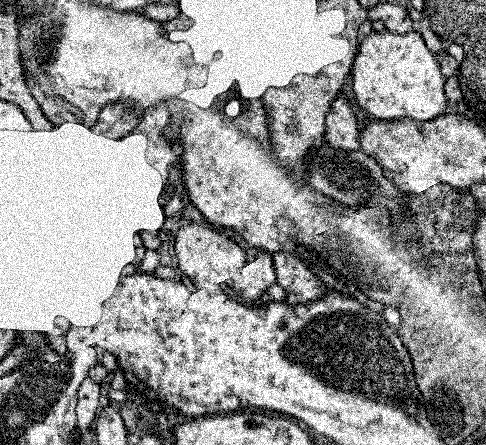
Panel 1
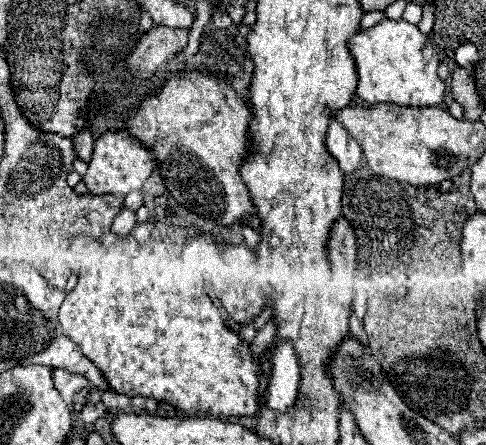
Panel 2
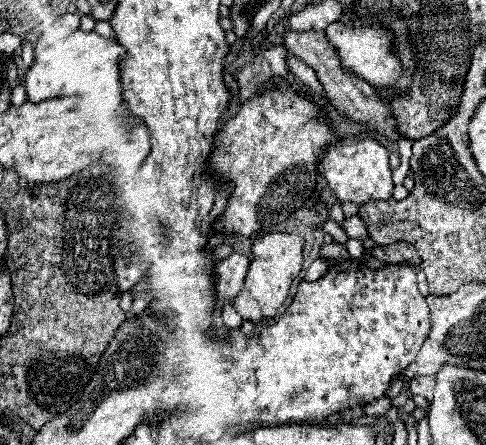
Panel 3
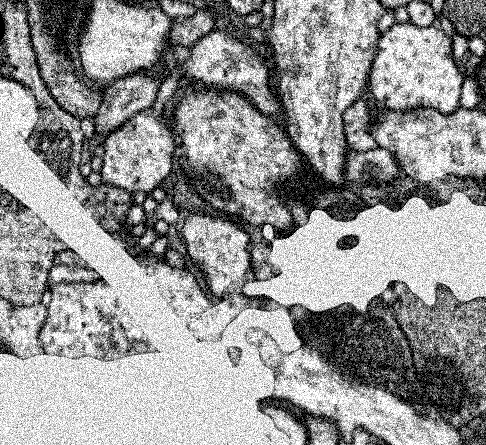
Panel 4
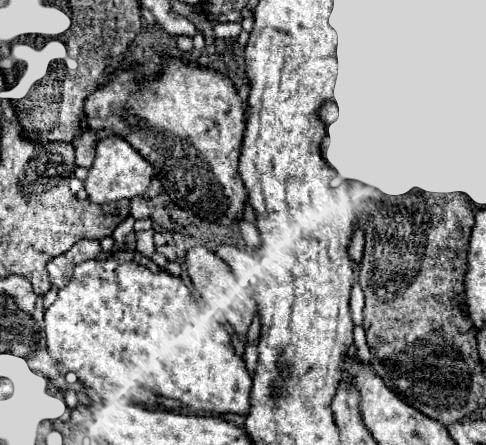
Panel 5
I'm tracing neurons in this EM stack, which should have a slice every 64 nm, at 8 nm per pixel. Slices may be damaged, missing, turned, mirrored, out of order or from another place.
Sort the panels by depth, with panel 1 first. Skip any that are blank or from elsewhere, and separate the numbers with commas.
1, 4, 3, 2, 5

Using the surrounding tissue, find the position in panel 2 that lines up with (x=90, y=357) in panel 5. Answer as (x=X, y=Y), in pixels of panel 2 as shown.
(x=103, y=353)

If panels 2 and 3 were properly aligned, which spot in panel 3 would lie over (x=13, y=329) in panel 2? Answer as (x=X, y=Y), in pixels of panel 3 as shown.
(x=484, y=337)

